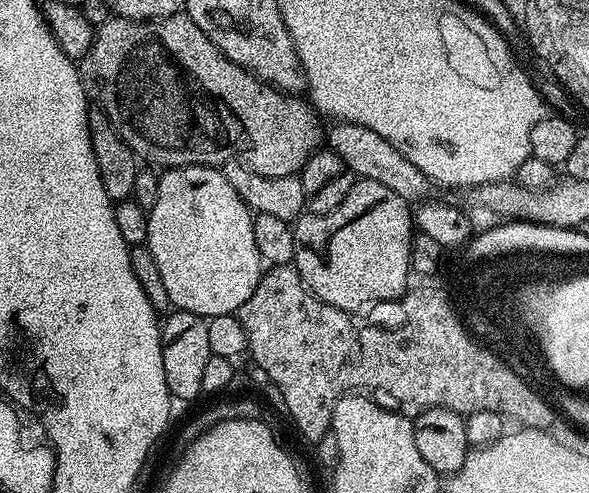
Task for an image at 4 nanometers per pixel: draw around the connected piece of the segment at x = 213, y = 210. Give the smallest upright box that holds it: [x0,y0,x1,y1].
[146,164,262,318]

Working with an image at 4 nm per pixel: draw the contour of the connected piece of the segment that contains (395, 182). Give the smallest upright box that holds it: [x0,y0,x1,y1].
[326,122,434,202]

